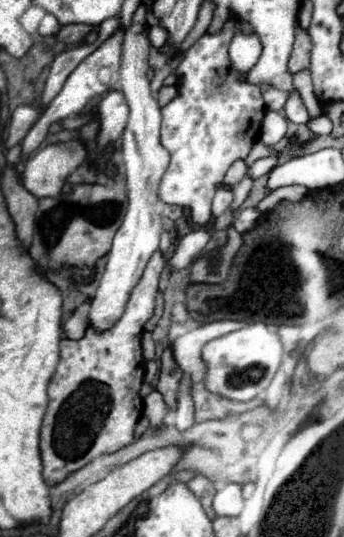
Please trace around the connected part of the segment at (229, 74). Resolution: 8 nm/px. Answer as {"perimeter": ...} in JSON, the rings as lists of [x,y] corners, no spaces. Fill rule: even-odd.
{"perimeter":[[[227,21],[221,33],[205,33],[183,57],[177,67],[179,95],[161,109],[161,145],[171,153],[171,165],[161,179],[159,197],[163,203],[181,205],[191,213],[191,221],[205,225],[211,219],[211,199],[233,161],[245,159],[255,143],[265,117],[261,89],[241,83],[239,73],[229,65],[229,41],[233,21]]]}

